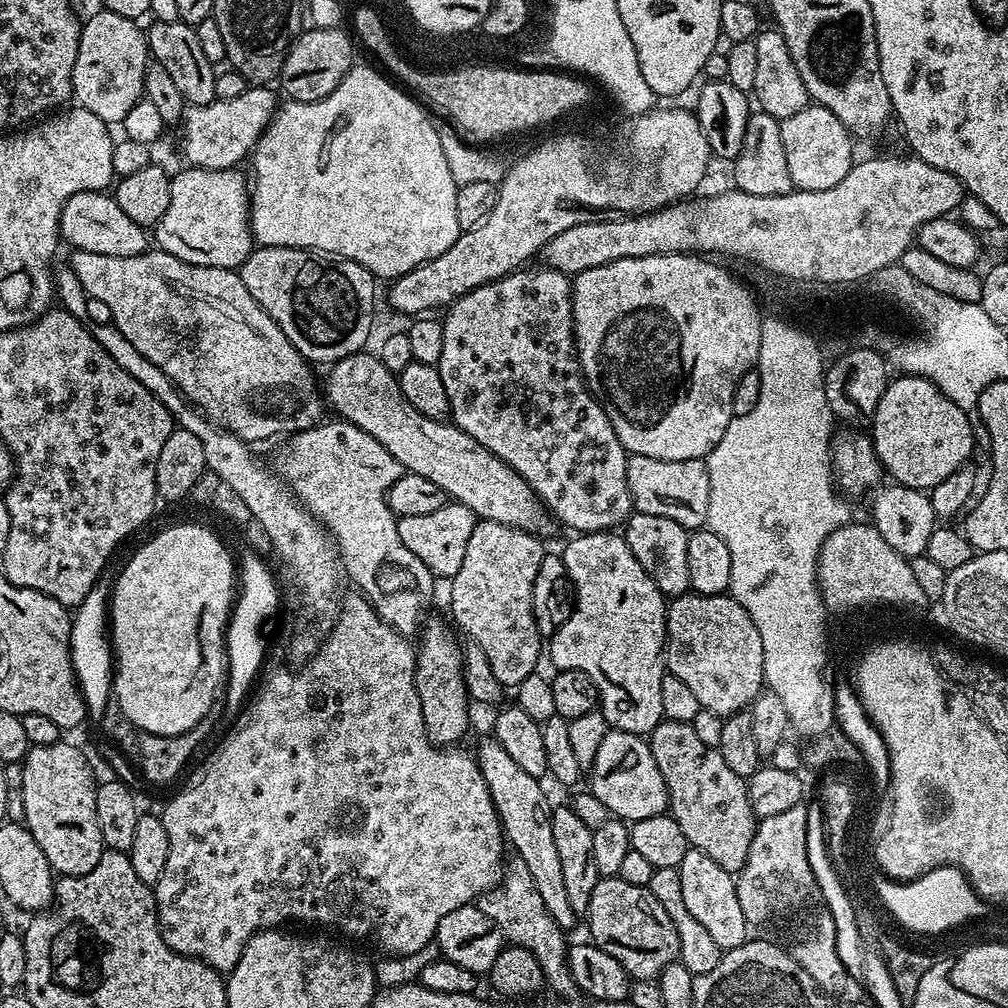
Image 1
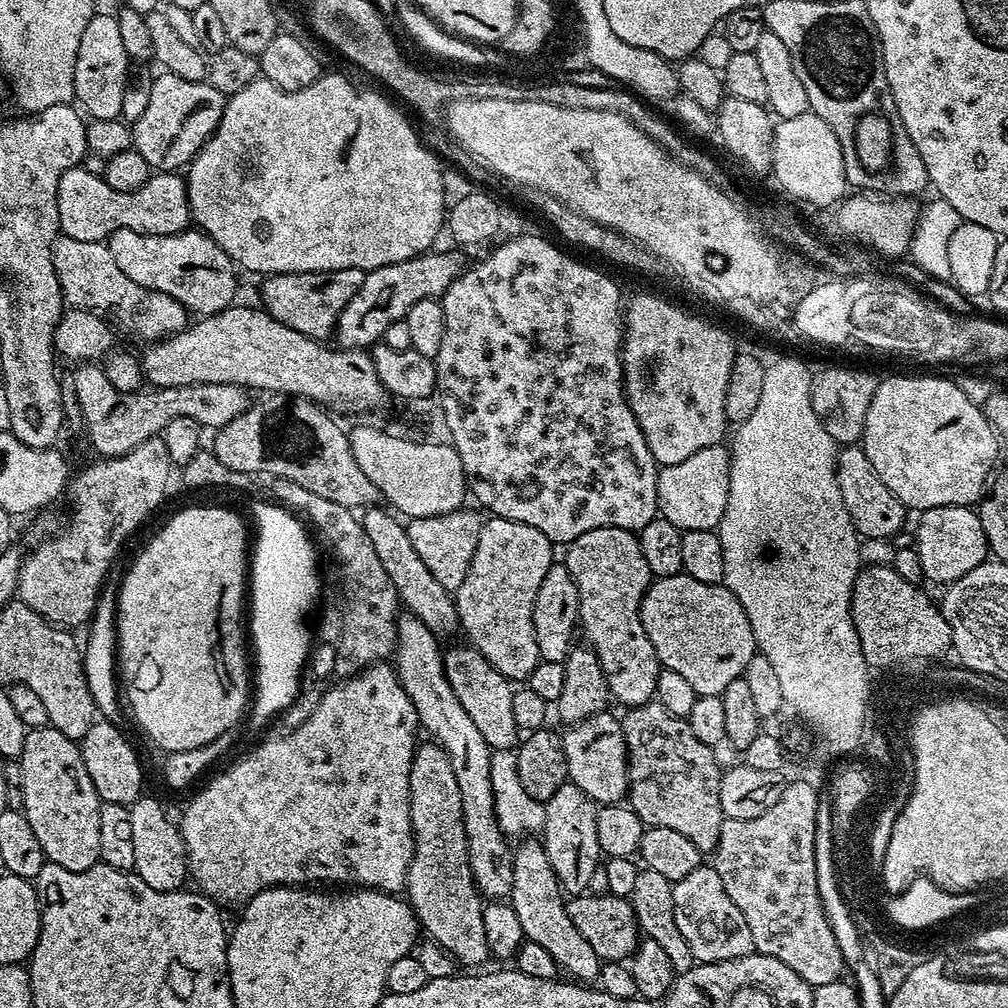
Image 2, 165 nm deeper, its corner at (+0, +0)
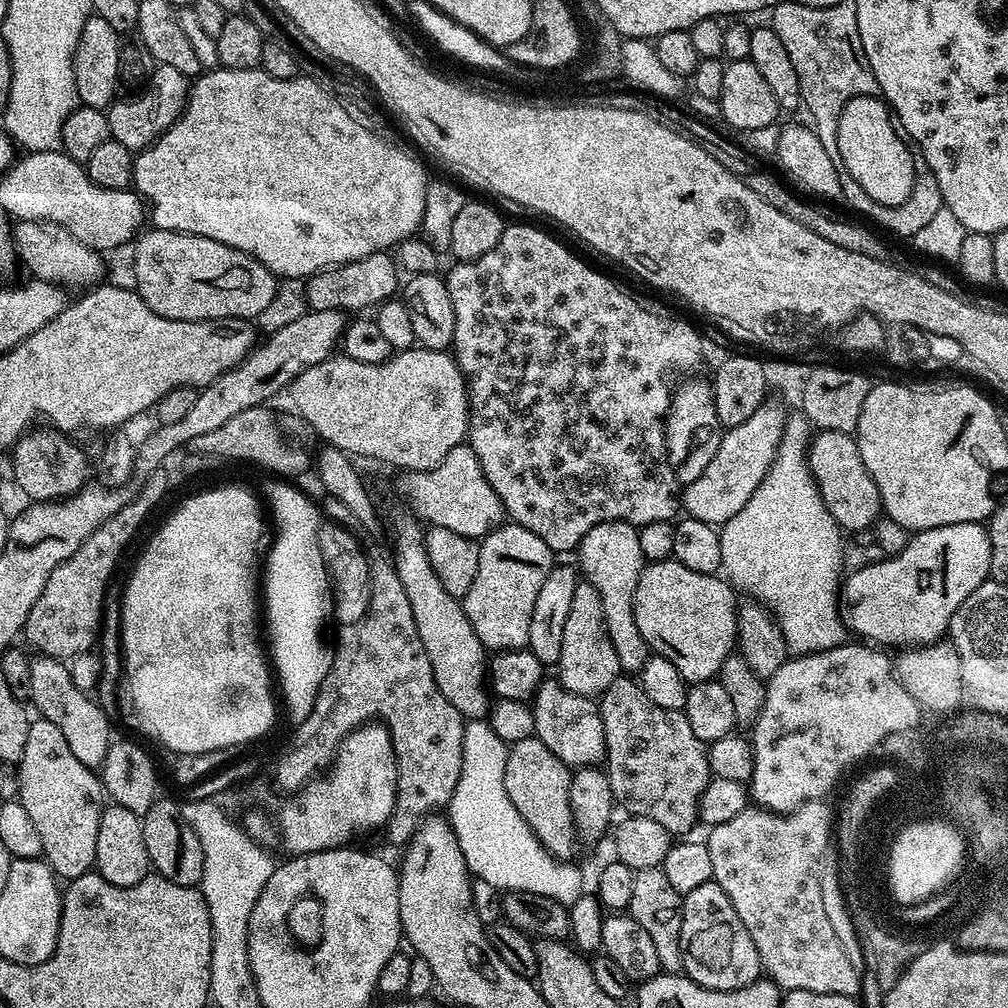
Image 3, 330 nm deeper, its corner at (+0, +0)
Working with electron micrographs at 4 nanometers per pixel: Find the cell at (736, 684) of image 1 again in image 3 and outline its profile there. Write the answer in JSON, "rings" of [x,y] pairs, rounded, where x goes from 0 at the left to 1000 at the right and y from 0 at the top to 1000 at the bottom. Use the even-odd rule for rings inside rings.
{"rings":[[[668,555],[639,563],[629,589],[629,617],[633,617],[637,633],[650,650],[669,657],[684,680],[707,674],[716,657],[727,650],[731,642],[731,606],[732,591],[721,574],[681,565]]]}

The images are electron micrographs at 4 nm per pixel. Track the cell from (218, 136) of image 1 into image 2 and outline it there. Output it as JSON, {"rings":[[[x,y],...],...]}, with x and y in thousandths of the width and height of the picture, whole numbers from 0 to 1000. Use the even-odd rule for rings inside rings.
{"rings":[[[164,70],[158,74],[151,79],[149,101],[145,101],[141,117],[130,124],[131,146],[145,157],[148,168],[178,172],[186,168],[212,133],[222,112],[224,97],[202,79],[185,81],[185,77]]]}

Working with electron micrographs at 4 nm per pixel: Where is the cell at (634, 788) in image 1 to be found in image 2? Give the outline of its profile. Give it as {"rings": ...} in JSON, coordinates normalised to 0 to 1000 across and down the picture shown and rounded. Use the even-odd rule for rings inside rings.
{"rings":[[[600,704],[582,710],[566,719],[558,730],[563,773],[595,800],[616,797],[623,788],[623,738],[619,735],[618,717],[605,707]]]}

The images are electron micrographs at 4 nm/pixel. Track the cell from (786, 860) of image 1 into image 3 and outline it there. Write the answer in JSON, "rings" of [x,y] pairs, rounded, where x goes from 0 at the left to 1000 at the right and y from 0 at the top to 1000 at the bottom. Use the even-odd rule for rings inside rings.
{"rings":[[[806,794],[803,798],[798,798],[786,806],[773,807],[764,806],[760,802],[753,800],[743,800],[736,804],[724,815],[707,817],[701,822],[702,830],[700,836],[704,843],[704,859],[706,860],[706,873],[716,879],[720,891],[728,899],[736,919],[740,919],[740,927],[748,931],[748,938],[752,942],[754,959],[760,965],[761,971],[765,972],[771,980],[787,984],[788,982],[804,982],[808,986],[835,986],[836,988],[853,988],[854,965],[849,965],[849,960],[845,957],[845,952],[841,949],[841,944],[837,941],[837,937],[833,934],[834,926],[827,919],[823,919],[823,911],[819,911],[819,903],[815,903],[815,878],[812,875],[813,866],[813,856],[817,850],[817,844],[823,839],[823,834],[827,829],[827,806],[820,802],[817,794]]]}

